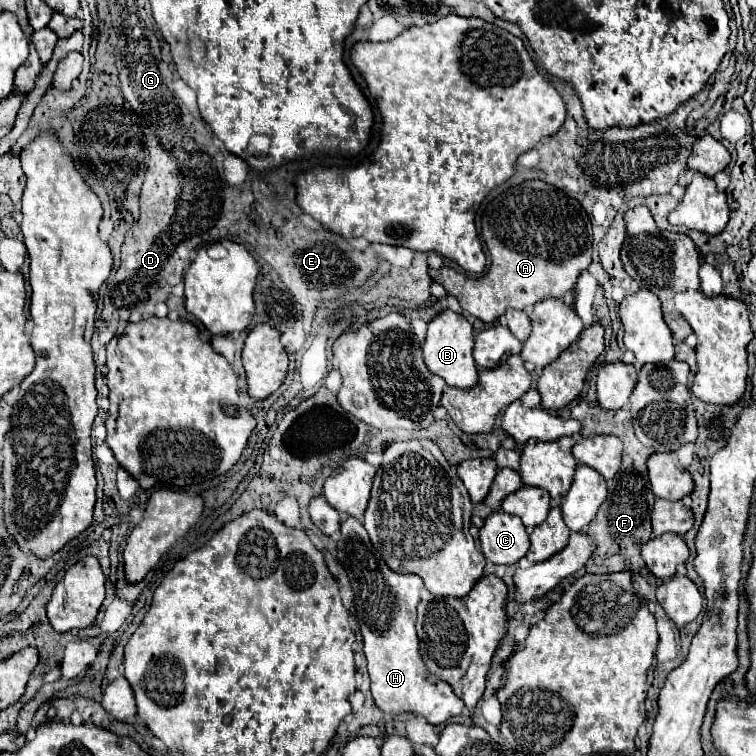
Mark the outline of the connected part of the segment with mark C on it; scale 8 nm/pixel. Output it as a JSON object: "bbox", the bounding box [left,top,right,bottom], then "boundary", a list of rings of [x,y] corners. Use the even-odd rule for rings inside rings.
{"bbox":[479,510,529,564],"boundary":[[[501,510],[487,516],[479,540],[481,552],[493,564],[517,564],[529,550],[529,536],[521,520]]]}

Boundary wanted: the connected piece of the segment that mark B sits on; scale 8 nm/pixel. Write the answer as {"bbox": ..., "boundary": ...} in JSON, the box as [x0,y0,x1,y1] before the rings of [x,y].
{"bbox":[423,310,479,388],"boundary":[[[445,310],[441,312],[437,318],[433,318],[427,326],[427,338],[423,344],[423,358],[425,358],[425,366],[429,368],[431,374],[439,376],[445,380],[447,386],[453,388],[475,388],[477,380],[479,380],[479,368],[471,356],[473,352],[473,326],[467,322],[465,316],[455,314],[453,310]]]}

